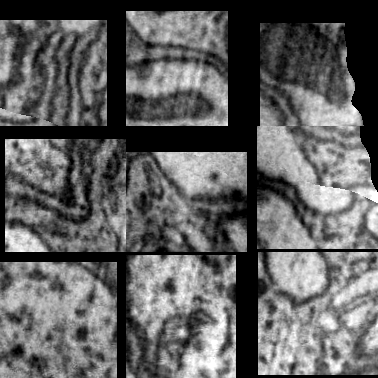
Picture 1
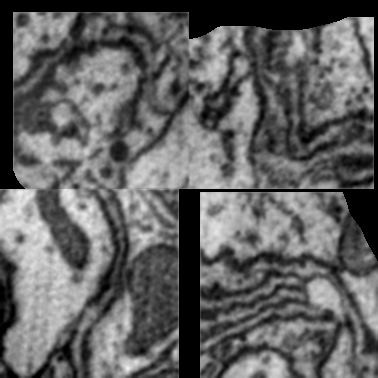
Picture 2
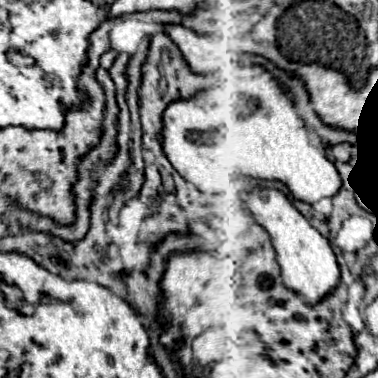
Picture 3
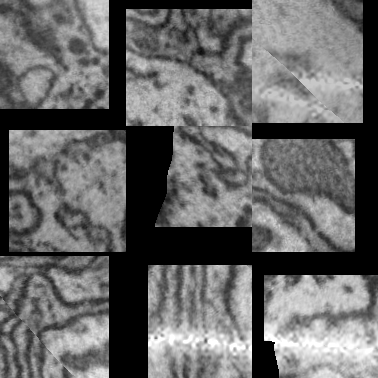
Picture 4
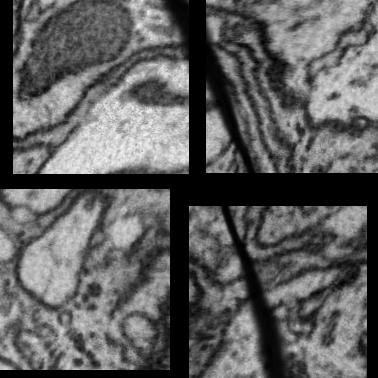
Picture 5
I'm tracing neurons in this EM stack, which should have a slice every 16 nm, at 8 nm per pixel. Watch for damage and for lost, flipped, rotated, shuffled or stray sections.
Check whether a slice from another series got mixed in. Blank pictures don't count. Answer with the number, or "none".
none

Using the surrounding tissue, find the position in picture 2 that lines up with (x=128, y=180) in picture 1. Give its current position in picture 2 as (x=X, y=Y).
(x=365, y=180)

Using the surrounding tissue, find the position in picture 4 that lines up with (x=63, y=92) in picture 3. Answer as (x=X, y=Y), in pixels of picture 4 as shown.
(x=109, y=245)

